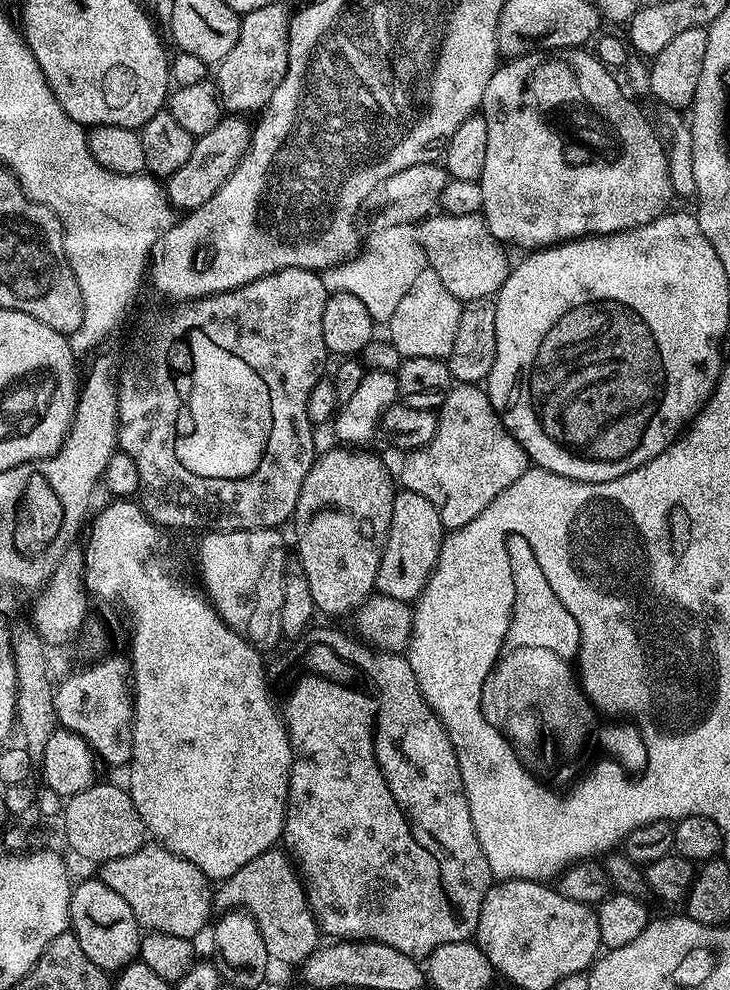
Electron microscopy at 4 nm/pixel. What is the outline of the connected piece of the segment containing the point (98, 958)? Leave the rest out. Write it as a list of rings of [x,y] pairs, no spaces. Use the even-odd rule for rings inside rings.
[[[98,878],[77,883],[68,907],[70,931],[78,938],[78,946],[94,966],[109,974],[119,973],[140,955],[142,929],[134,918],[134,910],[106,882]]]

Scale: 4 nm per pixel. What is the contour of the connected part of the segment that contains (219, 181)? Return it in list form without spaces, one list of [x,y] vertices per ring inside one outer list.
[[[236,114],[229,115],[221,119],[220,125],[210,130],[210,134],[195,137],[190,158],[186,158],[186,166],[182,166],[182,170],[178,170],[166,180],[168,200],[173,209],[191,210],[210,202],[210,198],[214,198],[214,194],[230,178],[230,174],[234,174],[241,158],[252,144],[254,128],[244,120],[247,119]]]

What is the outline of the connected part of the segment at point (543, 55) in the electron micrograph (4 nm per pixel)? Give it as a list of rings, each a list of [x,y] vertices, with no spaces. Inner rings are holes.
[[[561,48],[559,50],[537,50],[530,52],[526,56],[518,56],[509,59],[507,62],[501,63],[497,67],[496,73],[490,78],[490,83],[486,86],[486,94],[482,94],[482,115],[486,118],[486,166],[482,170],[479,178],[479,184],[482,190],[482,215],[484,221],[488,224],[490,234],[494,234],[494,238],[505,246],[517,244],[523,250],[539,250],[541,248],[551,248],[558,244],[563,244],[569,240],[578,240],[586,236],[609,236],[611,232],[625,232],[631,228],[641,228],[647,224],[652,224],[659,216],[669,211],[671,200],[674,200],[672,183],[670,182],[670,170],[668,169],[668,153],[665,145],[660,145],[660,140],[656,137],[656,132],[652,129],[650,121],[644,117],[644,112],[620,89],[620,84],[615,80],[613,73],[607,68],[601,60],[597,60],[591,51],[581,50],[580,48]]]

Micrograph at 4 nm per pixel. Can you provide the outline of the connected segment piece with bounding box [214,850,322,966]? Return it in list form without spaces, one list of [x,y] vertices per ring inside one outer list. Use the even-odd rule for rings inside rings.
[[[269,850],[258,854],[242,870],[230,874],[225,880],[219,881],[214,892],[214,904],[220,910],[246,910],[254,918],[258,930],[262,934],[262,942],[266,942],[266,950],[273,961],[281,960],[284,964],[303,965],[304,959],[321,943],[322,933],[316,923],[308,904],[308,895],[304,893],[304,882],[300,879],[291,859],[283,851]]]

